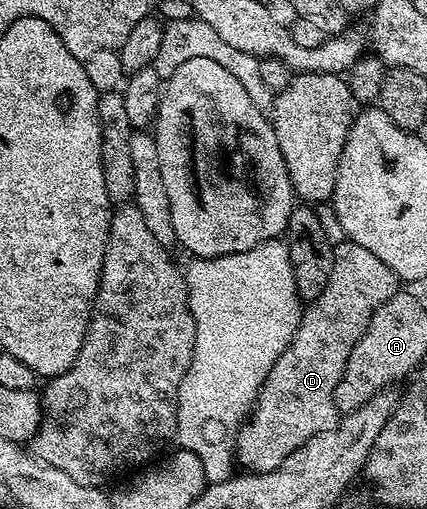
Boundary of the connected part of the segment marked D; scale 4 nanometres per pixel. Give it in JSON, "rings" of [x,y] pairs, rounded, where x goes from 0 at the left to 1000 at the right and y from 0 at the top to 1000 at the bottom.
{"rings":[[[824,473],[796,475],[782,487],[778,542],[759,574],[707,611],[707,635],[684,660],[674,684],[637,715],[593,800],[557,849],[553,908],[569,925],[616,931],[653,923],[674,896],[731,857],[768,849],[796,819],[787,802],[787,754],[806,739],[806,715],[824,684],[852,660],[862,629],[911,585],[937,570],[937,548],[899,519]]]}

